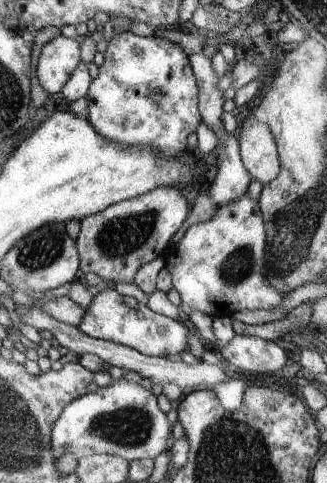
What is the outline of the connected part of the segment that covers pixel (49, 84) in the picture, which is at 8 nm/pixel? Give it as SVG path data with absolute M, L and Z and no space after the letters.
M64 35L53 38L43 45L39 53L35 74L39 83L48 94L61 92L71 78L71 73L82 63L81 41Z

